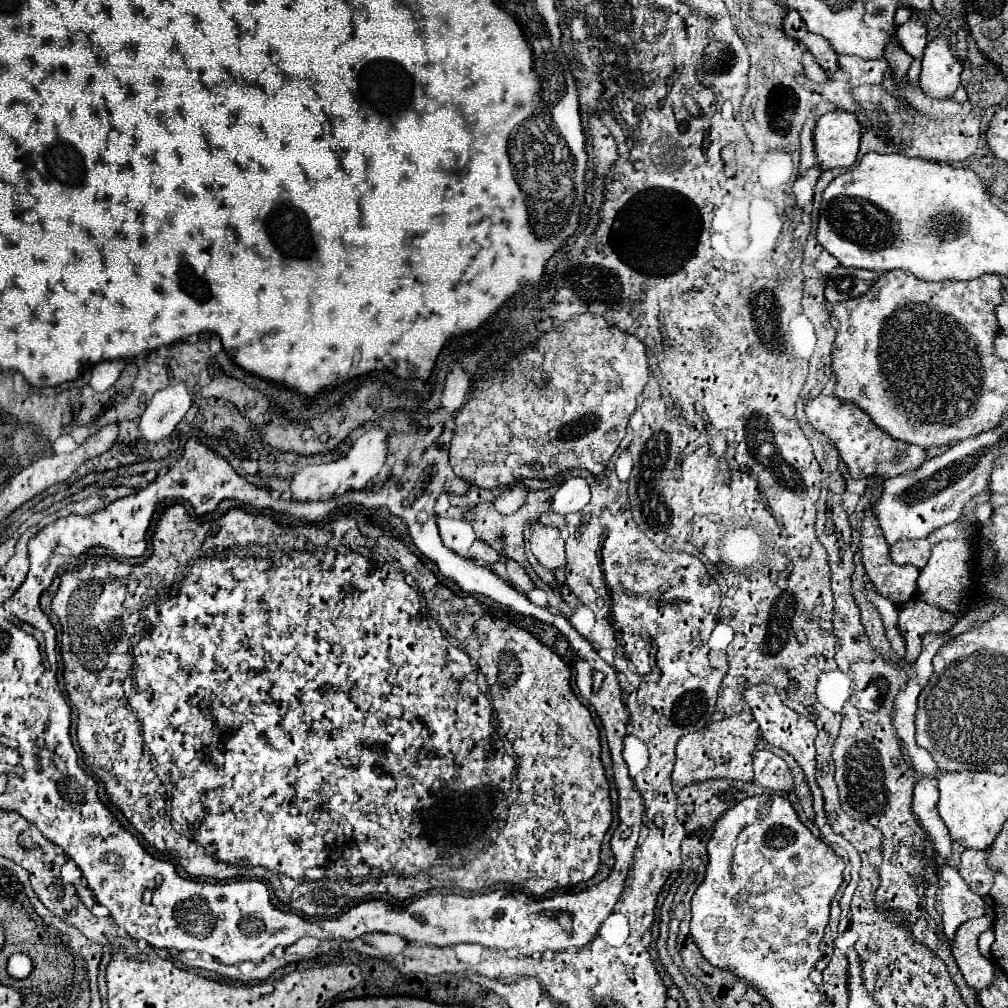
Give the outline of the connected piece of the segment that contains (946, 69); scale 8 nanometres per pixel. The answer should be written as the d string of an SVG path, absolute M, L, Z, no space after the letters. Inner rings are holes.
M936 38L924 50L920 88L932 100L952 98L960 86L962 62L950 52L946 38Z

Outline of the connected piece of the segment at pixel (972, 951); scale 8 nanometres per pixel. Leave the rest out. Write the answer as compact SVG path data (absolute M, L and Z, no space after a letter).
M992 914L968 920L956 930L954 938L952 954L956 958L956 964L966 984L976 992L984 990L986 986L990 986L990 982L994 982L994 962L978 952L978 942L976 942L982 932L992 928L992 920L994 920Z

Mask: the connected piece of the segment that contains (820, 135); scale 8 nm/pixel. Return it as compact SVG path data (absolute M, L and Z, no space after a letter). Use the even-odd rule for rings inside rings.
M828 112L816 120L814 152L822 170L848 168L856 162L860 124L854 114Z

